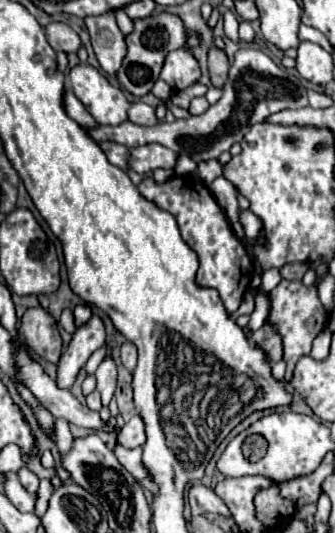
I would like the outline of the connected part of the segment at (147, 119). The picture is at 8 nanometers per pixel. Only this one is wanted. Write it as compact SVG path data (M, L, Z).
M137 102L137 104L131 104L129 108L129 120L137 126L155 126L159 120L155 116L155 108L153 106L147 106L143 102Z

